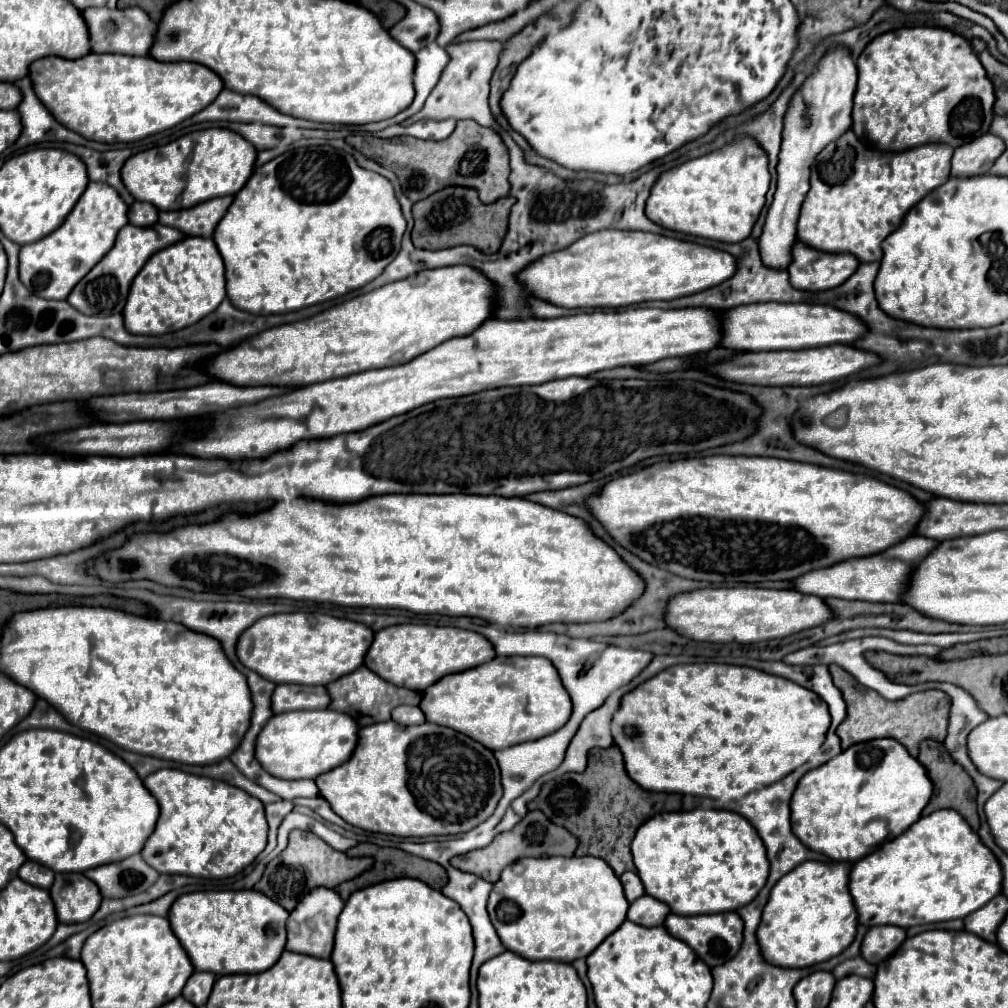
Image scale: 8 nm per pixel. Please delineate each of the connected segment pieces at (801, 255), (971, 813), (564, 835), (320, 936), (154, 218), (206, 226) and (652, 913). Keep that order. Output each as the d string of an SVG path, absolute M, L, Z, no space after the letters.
M800 242L794 244L792 258L788 266L790 284L806 292L824 292L844 284L860 264L852 254L828 254Z
M924 740L920 742L920 754L918 754L918 762L926 768L928 772L928 778L932 780L934 784L934 792L932 792L932 798L928 802L928 806L924 808L924 814L930 814L934 810L940 810L940 808L952 808L956 812L960 812L964 816L964 820L974 826L974 830L978 830L980 822L978 822L978 812L976 812L976 788L974 788L974 782L972 778L964 772L964 768L960 764L956 764L948 752L944 750L944 746L940 742L934 742L934 740Z
M534 810L534 812L528 812L512 830L498 834L486 848L472 850L472 852L462 854L462 856L454 856L450 860L450 864L458 870L476 874L476 876L494 884L494 882L498 882L504 866L508 866L508 864L512 864L520 858L526 858L526 856L534 856L534 858L540 858L540 856L572 856L576 846L578 846L578 840L566 828L552 824L540 810Z
M328 888L310 890L302 898L302 902L290 912L286 950L300 952L300 954L310 954L310 956L316 956L316 958L330 958L332 946L334 946L336 920L340 916L342 908L344 908L344 902L334 890L328 890Z
M136 202L128 210L128 220L134 226L154 226L158 222L158 208L148 202Z
M220 196L220 198L212 198L208 202L202 202L198 206L186 208L186 210L160 212L160 224L178 228L188 236L210 238L218 220L222 220L222 216L226 214L232 200L234 200L232 196Z
M644 894L644 896L640 896L640 900L634 900L630 904L628 920L634 924L640 924L640 926L662 926L668 912L670 912L670 908L664 902Z

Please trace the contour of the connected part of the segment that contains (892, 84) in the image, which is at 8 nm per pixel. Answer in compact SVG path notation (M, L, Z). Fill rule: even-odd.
M898 28L892 32L886 32L882 36L876 36L866 48L864 52L858 56L856 60L858 66L858 90L854 94L854 108L852 108L852 130L856 132L856 136L860 136L860 140L874 144L878 150L882 152L902 152L902 150L910 150L916 146L924 146L924 144L948 144L952 148L958 148L962 144L968 144L968 140L974 140L976 136L982 136L988 132L990 122L994 118L994 88L990 78L984 74L984 68L978 60L978 56L974 54L972 46L968 40L964 40L962 36L944 30L944 28Z

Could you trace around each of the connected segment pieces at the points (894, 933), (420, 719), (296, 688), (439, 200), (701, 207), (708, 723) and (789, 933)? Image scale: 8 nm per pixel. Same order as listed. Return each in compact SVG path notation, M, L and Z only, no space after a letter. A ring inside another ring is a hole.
M874 926L866 932L862 946L860 946L860 956L870 962L870 964L880 964L886 960L900 944L906 940L906 930L898 926Z
M396 706L392 710L392 720L402 724L402 726L412 726L412 724L424 724L424 714L418 706Z
M280 684L272 692L272 712L282 714L290 710L312 710L326 708L330 696L324 686L300 686L300 684Z
M448 186L426 200L420 200L414 204L414 228L412 228L412 244L416 248L426 250L442 250L452 248L460 244L470 244L478 248L480 252L492 254L500 248L506 230L508 230L508 214L516 200L512 196L500 198L496 204L486 206L480 202L476 188L464 188L464 186ZM482 230L492 230L492 236L478 236Z
M744 138L664 172L650 192L646 216L666 230L734 244L750 236L764 208L768 186L768 156L754 140Z
M716 662L678 664L678 666L670 666L662 672L658 672L650 680L642 682L640 686L636 686L630 692L626 692L626 696L620 700L620 708L616 710L616 716L612 716L614 744L620 748L620 752L624 756L624 768L636 784L640 784L644 790L650 790L650 792L680 792L680 794L706 796L706 798L714 798L714 800L740 800L742 796L746 796L758 788L770 786L770 784L778 782L780 778L788 776L790 772L794 772L798 766L808 762L818 752L818 748L824 744L824 736L826 736L828 728L830 728L828 704L824 704L824 700L820 700L820 696L816 696L812 690L806 690L792 680L760 672L756 668L716 664Z
M804 862L772 888L756 940L764 960L778 968L808 968L846 950L856 936L856 908L848 892L850 864Z

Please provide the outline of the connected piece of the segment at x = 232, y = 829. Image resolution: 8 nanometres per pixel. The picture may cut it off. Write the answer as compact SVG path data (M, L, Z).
M172 768L152 772L142 782L158 800L160 818L140 856L160 874L228 878L242 872L266 848L264 804L244 790Z

